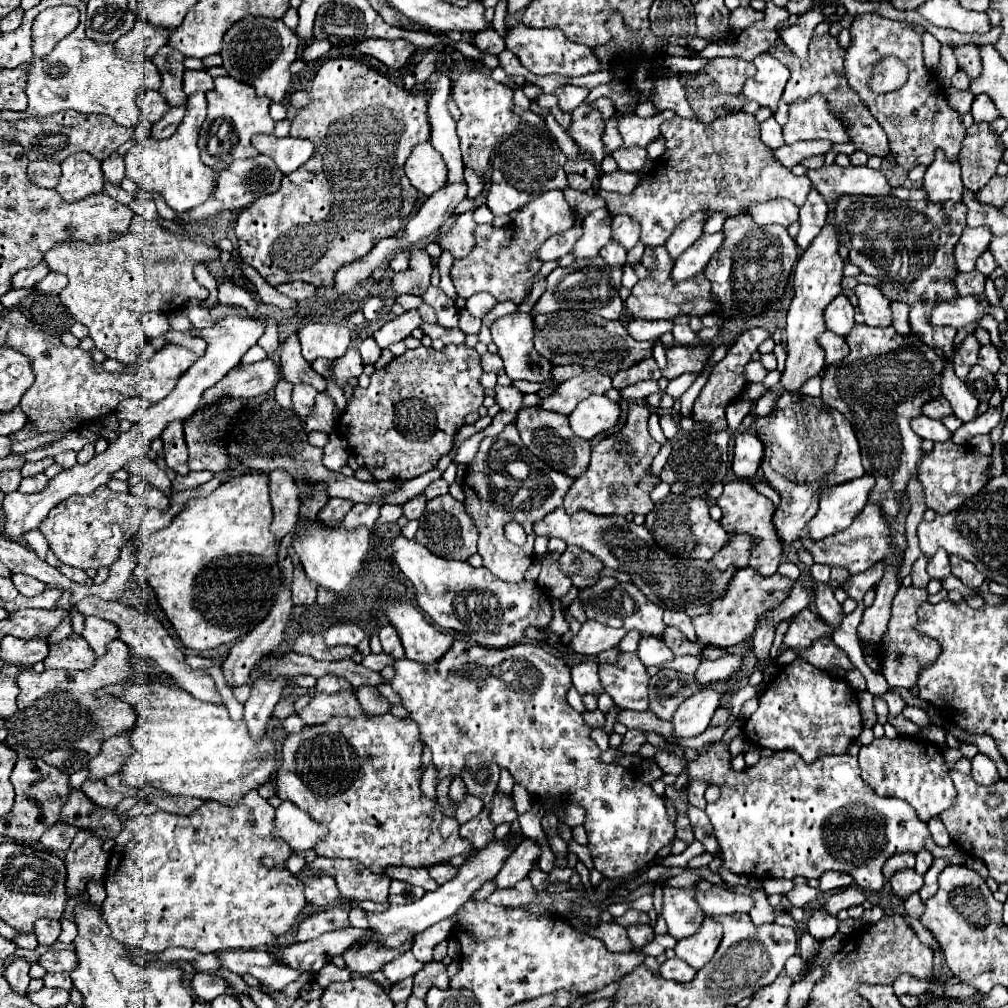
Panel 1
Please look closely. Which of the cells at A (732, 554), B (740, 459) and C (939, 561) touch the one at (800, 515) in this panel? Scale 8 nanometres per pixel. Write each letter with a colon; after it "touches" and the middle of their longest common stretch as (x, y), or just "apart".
A: apart
B: touches (761, 458)
C: apart

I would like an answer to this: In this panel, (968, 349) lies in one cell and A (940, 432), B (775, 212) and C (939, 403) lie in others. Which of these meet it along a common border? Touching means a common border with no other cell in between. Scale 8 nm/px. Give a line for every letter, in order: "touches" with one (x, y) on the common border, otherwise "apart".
A: apart
B: apart
C: apart

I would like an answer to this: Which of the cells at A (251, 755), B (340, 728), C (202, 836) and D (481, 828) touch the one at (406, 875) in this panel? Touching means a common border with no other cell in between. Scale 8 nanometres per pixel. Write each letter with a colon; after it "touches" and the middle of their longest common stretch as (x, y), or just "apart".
A: apart
B: touches (404, 866)
C: apart
D: apart

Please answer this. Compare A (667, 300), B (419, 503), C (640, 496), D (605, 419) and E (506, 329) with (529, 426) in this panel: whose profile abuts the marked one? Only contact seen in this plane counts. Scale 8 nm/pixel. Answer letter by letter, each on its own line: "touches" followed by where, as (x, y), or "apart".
A: apart
B: apart
C: touches (587, 467)
D: touches (573, 431)
E: apart

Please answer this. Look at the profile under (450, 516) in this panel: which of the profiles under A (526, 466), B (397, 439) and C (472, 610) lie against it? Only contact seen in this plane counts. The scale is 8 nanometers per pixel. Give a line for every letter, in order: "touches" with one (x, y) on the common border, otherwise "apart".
A: touches (473, 525)
B: apart
C: touches (436, 555)

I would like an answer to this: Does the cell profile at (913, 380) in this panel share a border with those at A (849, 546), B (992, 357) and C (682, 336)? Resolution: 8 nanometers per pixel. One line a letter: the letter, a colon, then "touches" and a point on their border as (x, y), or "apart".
A: touches (883, 511)
B: apart
C: apart

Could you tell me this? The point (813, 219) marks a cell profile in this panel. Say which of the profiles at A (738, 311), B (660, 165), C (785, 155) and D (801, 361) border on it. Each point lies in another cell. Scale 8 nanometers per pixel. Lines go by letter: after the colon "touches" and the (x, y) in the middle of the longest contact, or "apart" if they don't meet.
A: touches (796, 245)
B: touches (806, 198)
C: apart
D: touches (816, 236)

